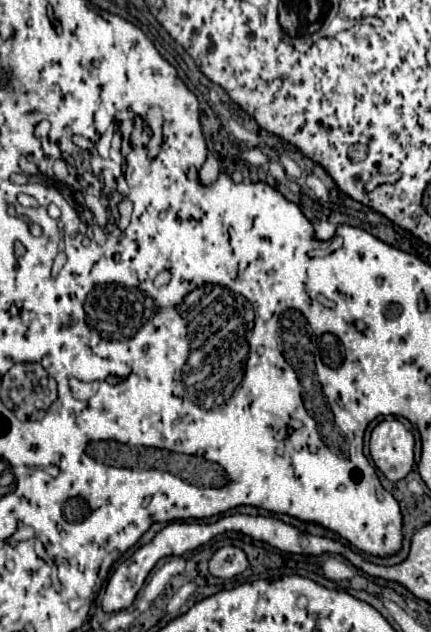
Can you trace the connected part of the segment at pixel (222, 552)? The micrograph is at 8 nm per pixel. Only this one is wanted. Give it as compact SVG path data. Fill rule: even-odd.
M221 547L215 551L215 555L209 561L209 573L213 577L221 577L221 579L231 579L239 573L243 573L247 569L247 557L239 547Z

